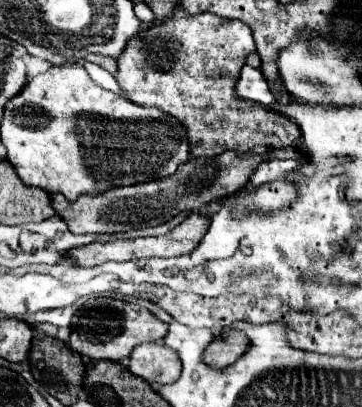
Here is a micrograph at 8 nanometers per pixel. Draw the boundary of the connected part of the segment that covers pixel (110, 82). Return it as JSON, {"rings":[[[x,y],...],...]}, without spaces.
{"rings":[[[84,61],[84,69],[88,71],[88,75],[90,75],[100,87],[104,87],[104,89],[108,89],[108,91],[114,91],[114,93],[118,93],[118,95],[122,95],[122,97],[126,97],[126,91],[120,89],[118,81],[116,81],[106,69],[102,69],[100,65],[88,63],[88,61]]]}

